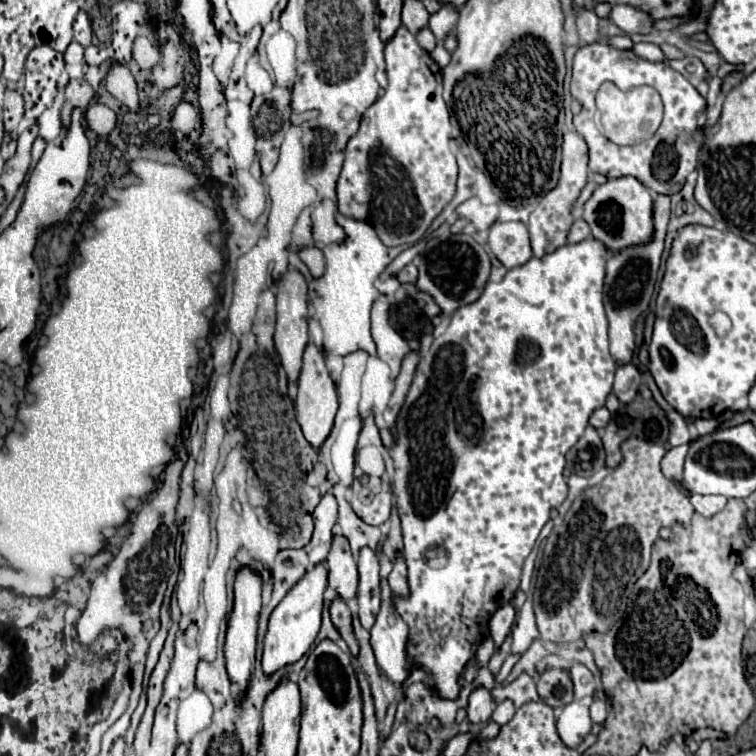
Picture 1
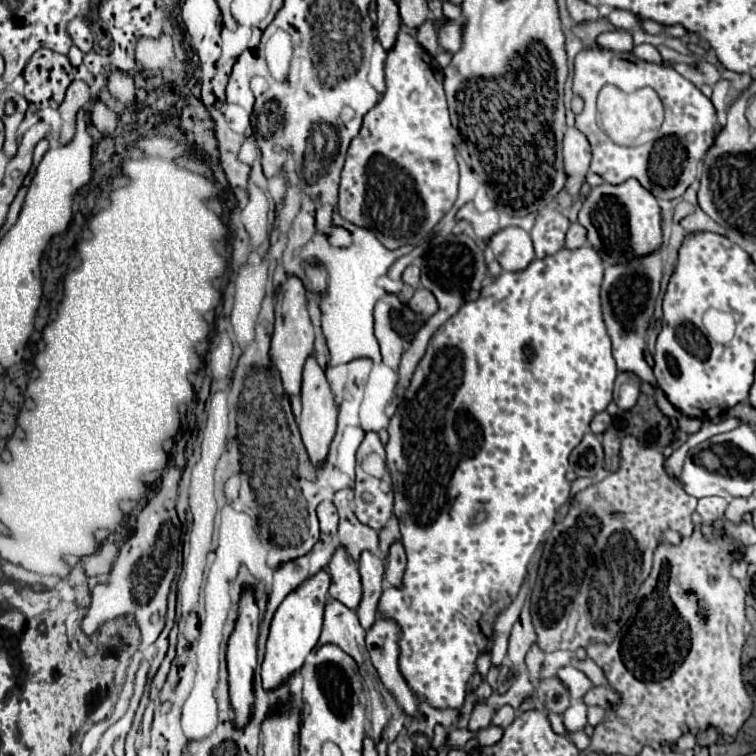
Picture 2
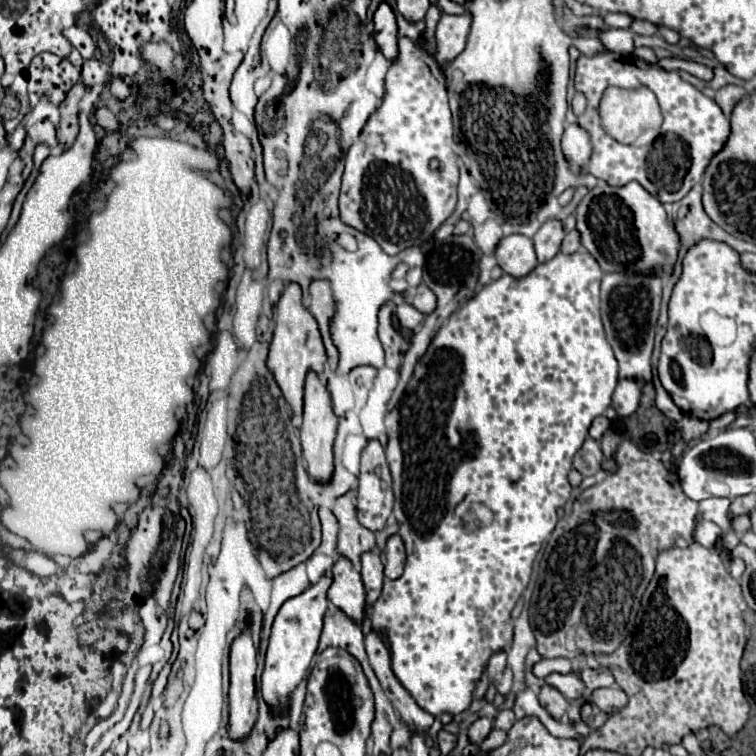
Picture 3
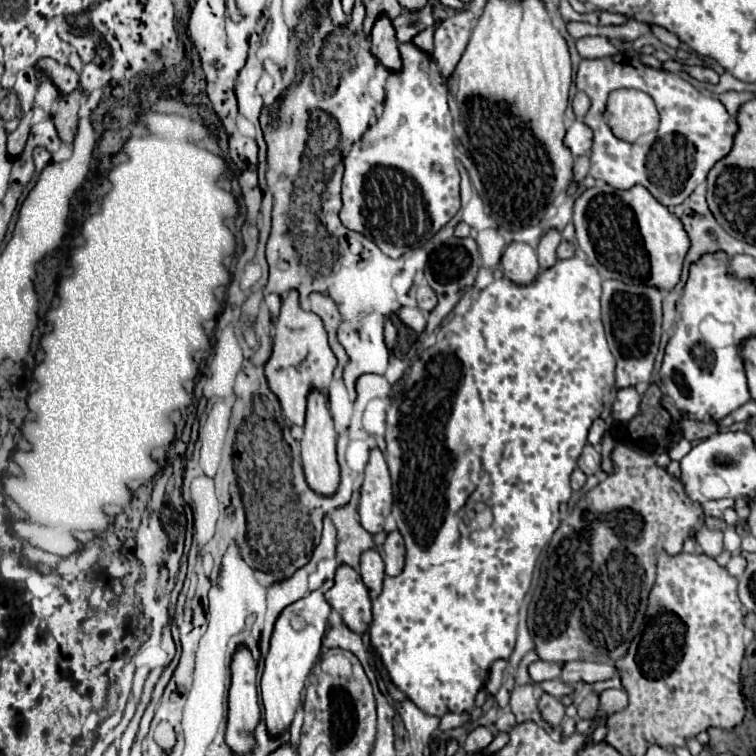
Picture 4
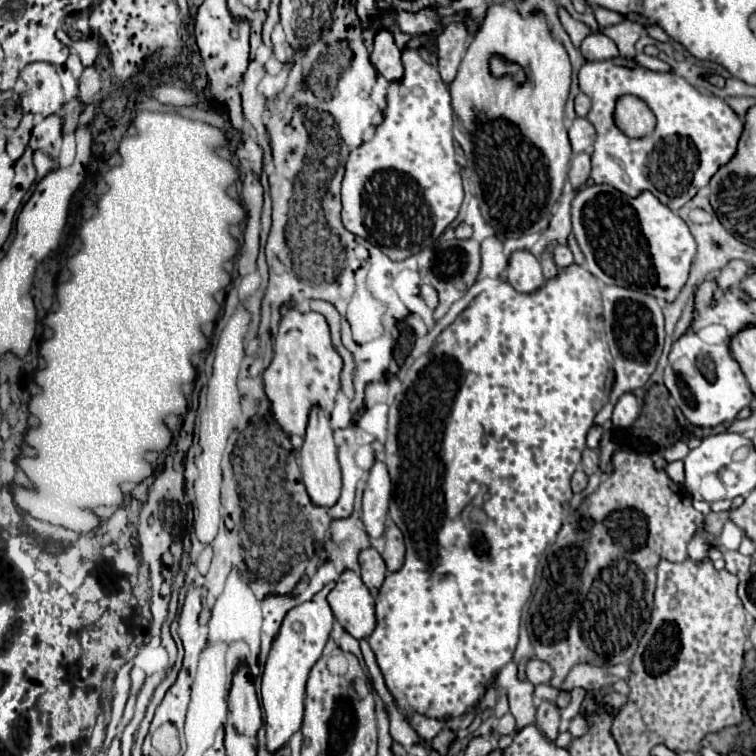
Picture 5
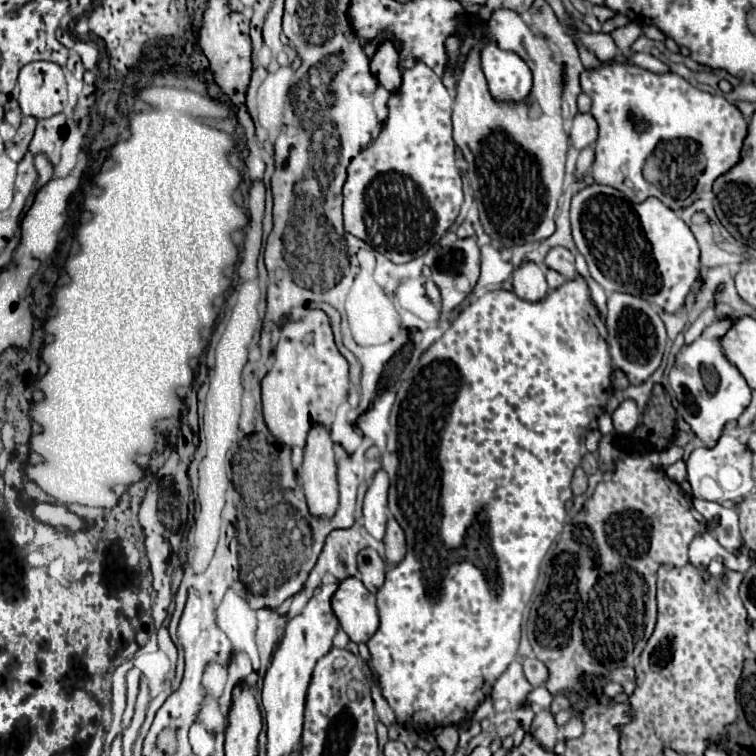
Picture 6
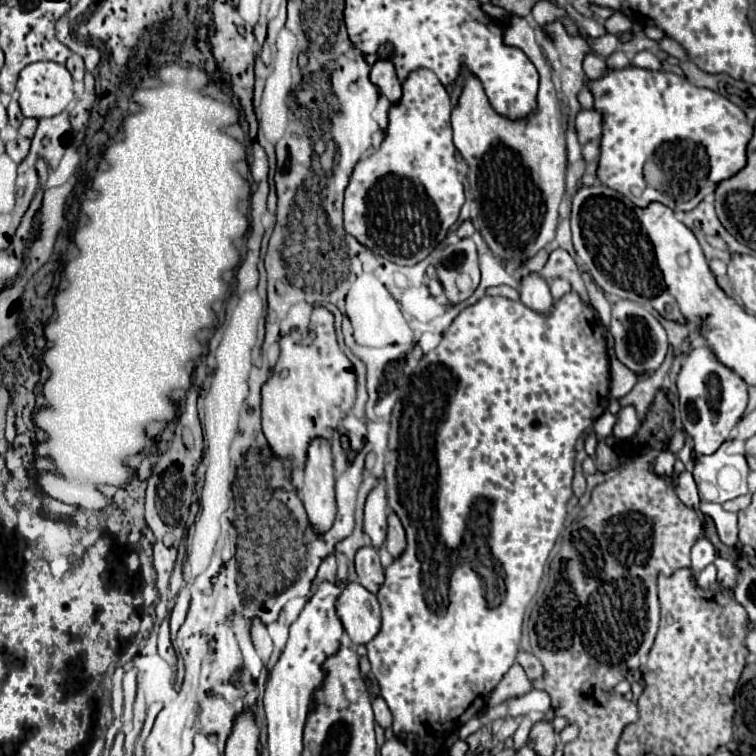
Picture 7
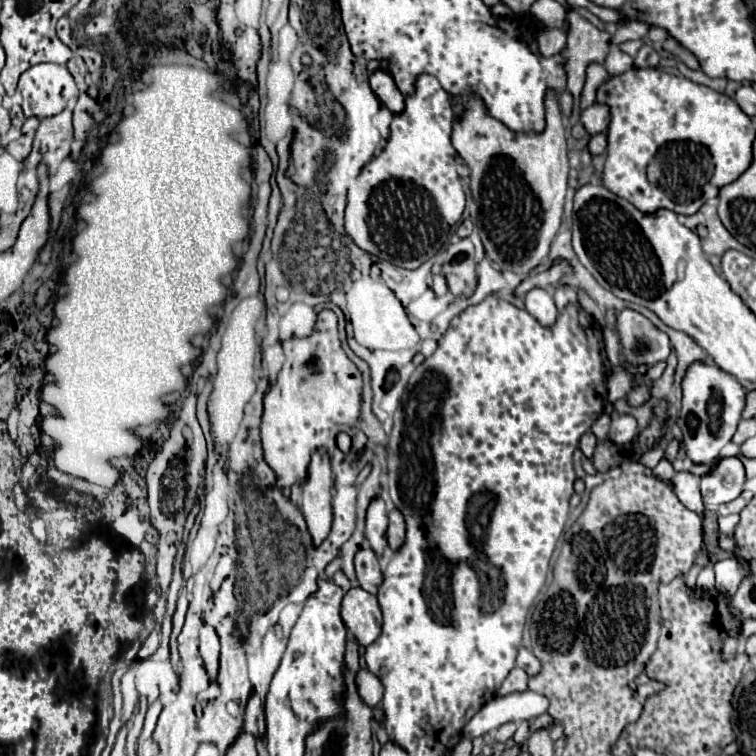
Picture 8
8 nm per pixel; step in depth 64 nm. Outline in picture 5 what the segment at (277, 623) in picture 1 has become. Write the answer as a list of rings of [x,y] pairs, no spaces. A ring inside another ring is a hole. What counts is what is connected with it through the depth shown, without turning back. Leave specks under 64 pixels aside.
[[[334,582],[326,584],[310,602],[304,602],[286,614],[282,628],[272,644],[270,656],[266,660],[266,666],[262,672],[262,706],[264,706],[264,716],[266,716],[264,718],[266,720],[266,748],[270,754],[276,754],[280,748],[284,748],[302,726],[308,672],[316,664],[316,660],[322,656],[322,650],[332,634],[334,616],[326,600],[332,588],[334,588]]]

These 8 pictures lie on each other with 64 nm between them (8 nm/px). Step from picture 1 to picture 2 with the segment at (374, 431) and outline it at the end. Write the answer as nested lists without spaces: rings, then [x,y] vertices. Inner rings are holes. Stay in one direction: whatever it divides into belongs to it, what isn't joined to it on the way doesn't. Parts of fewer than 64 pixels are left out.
[[[374,432],[366,434],[362,446],[358,448],[358,464],[362,464],[368,454],[378,454],[380,458],[384,458],[384,446],[382,446],[378,434],[374,434]]]

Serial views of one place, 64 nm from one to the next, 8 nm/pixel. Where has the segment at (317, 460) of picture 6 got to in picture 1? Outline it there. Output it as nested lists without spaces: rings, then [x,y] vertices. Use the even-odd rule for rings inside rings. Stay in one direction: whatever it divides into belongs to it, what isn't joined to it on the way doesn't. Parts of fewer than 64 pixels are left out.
[[[308,344],[304,352],[304,366],[298,378],[298,400],[296,400],[296,412],[298,412],[298,424],[302,426],[304,438],[314,450],[320,450],[330,436],[334,428],[334,416],[338,412],[338,394],[336,386],[326,370],[326,358],[322,352],[314,348],[314,344]]]

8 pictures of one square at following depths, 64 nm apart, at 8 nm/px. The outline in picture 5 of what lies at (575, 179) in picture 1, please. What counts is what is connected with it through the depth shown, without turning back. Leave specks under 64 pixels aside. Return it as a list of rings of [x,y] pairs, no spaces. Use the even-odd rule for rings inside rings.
[[[576,118],[568,130],[568,136],[574,152],[590,152],[596,140],[596,130],[588,124],[588,118]],[[550,252],[542,254],[542,270],[544,270],[544,278],[546,280],[552,280],[552,276],[556,276],[556,272],[558,272],[556,264],[552,262],[552,254]]]

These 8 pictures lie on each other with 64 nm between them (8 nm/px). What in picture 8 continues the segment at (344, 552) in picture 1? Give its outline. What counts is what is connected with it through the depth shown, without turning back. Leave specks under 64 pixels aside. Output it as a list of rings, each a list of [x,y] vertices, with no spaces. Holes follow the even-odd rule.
[[[352,588],[342,600],[342,620],[360,646],[372,644],[382,630],[382,614],[376,596],[362,588]]]

